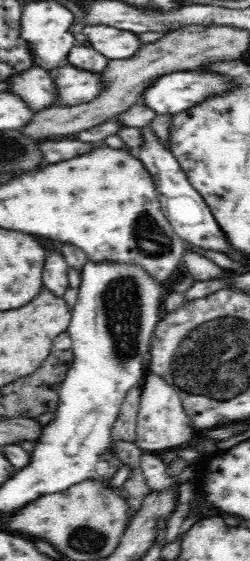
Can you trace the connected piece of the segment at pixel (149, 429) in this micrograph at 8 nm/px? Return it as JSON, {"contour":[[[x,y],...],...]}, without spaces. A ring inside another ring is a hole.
{"contour":[[[150,371],[141,383],[139,411],[137,415],[136,444],[149,453],[159,453],[172,447],[187,446],[194,429],[182,409],[182,400],[168,384],[166,378]]]}

